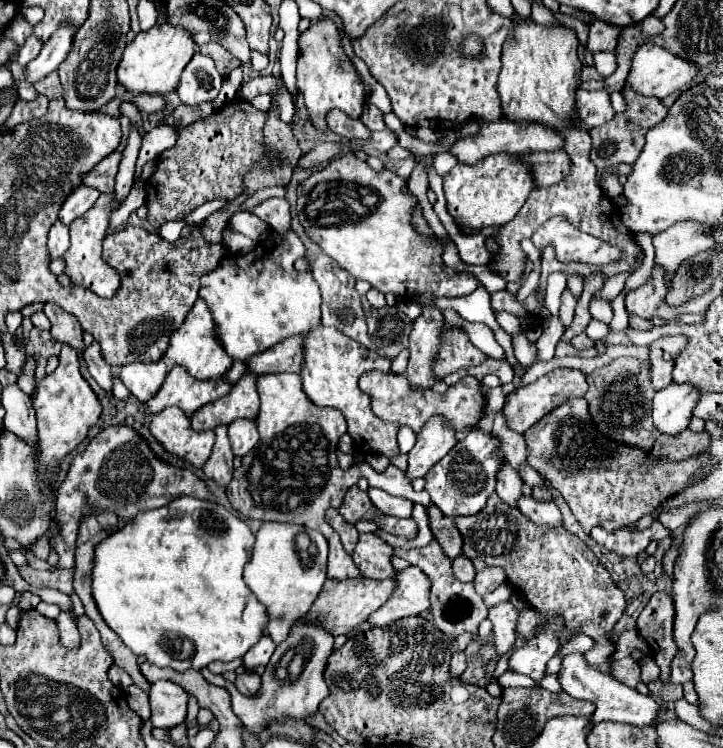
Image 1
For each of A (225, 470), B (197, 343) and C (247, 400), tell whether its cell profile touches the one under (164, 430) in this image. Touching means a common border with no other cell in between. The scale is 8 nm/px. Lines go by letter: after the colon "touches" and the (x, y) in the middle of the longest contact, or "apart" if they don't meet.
A: touches (211, 450)
B: apart
C: touches (198, 431)

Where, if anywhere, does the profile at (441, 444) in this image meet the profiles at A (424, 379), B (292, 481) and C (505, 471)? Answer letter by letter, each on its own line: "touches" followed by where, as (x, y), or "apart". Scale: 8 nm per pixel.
A: apart
B: touches (406, 477)
C: apart

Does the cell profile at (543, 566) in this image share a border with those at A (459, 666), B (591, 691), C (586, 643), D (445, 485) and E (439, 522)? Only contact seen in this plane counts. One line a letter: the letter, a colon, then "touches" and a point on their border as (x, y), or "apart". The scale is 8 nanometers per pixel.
A: apart
B: touches (595, 665)
C: touches (586, 635)
D: touches (478, 511)
E: touches (460, 534)

